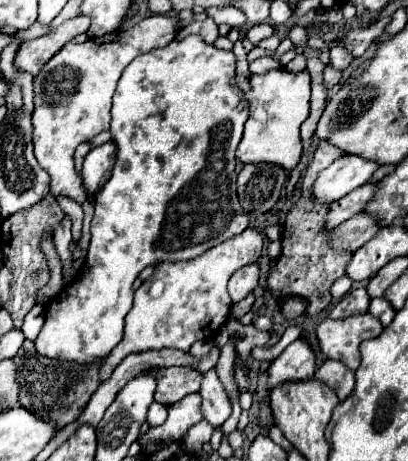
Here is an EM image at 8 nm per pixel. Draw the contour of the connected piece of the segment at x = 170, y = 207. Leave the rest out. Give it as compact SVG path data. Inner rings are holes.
M186 36L184 40L174 40L170 42L170 46L164 48L156 48L150 50L138 58L134 58L116 88L114 94L114 104L112 104L112 124L110 124L110 132L112 132L112 140L118 146L118 154L116 154L116 164L112 168L112 176L108 178L108 182L94 194L94 218L92 218L92 240L90 240L90 248L88 248L88 256L84 262L82 272L78 274L76 282L70 282L68 288L64 288L58 298L52 298L48 302L46 308L46 320L44 326L40 330L40 336L36 338L36 350L42 356L48 358L58 358L58 360L72 360L72 362L92 362L94 358L102 358L106 354L110 354L110 350L122 340L124 334L124 318L132 308L132 282L136 280L136 276L140 274L140 270L144 270L150 264L160 264L160 262L180 262L180 260L192 260L200 254L204 254L206 250L222 244L224 240L240 234L244 228L248 228L248 214L244 214L244 210L238 204L236 198L236 146L242 138L244 132L244 122L248 120L248 102L244 98L244 92L236 86L234 82L234 74L236 74L236 56L234 52L226 52L226 50L218 50L210 44L204 44L202 38L198 36Z

